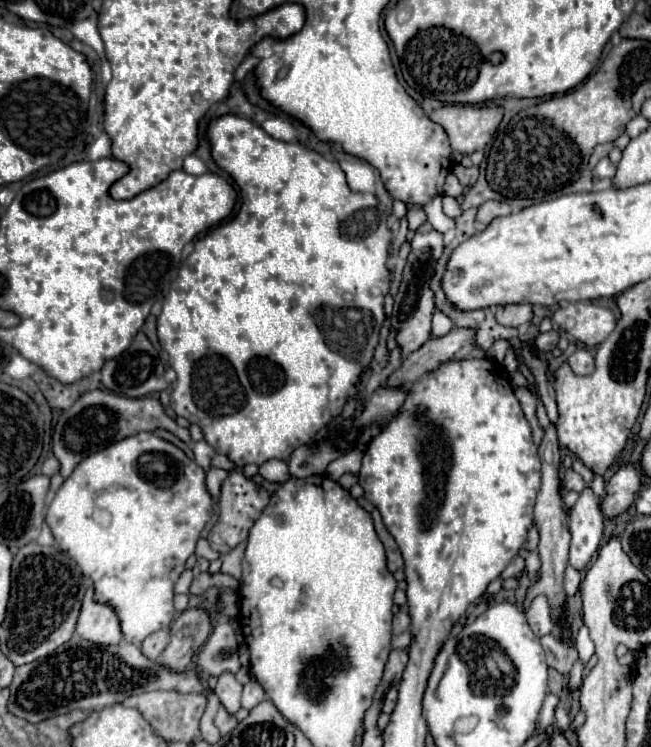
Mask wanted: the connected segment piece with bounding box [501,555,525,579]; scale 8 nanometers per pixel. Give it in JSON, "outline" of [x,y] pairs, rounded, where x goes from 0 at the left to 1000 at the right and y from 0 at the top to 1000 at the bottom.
{"outline":[[[791,746],[779,759],[776,759],[776,764],[770,767],[770,772],[773,775],[779,775],[779,772],[788,772],[788,770],[794,770],[794,767],[800,767],[806,762],[806,751],[803,751],[803,746]]]}

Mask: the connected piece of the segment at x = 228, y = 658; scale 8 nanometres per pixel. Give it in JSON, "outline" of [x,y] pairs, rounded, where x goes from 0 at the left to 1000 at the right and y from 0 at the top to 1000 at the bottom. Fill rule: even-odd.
{"outline":[[[336,834],[330,837],[321,858],[309,866],[303,877],[303,893],[327,906],[336,906],[343,898],[364,901],[370,896],[370,885],[364,877],[364,834]]]}

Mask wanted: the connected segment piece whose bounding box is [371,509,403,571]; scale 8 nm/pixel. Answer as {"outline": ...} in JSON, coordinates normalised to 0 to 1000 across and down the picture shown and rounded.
{"outline":[[[576,681],[576,684],[570,687],[570,692],[573,692],[573,697],[576,697],[576,711],[579,711],[582,722],[585,722],[588,730],[591,730],[591,738],[594,738],[594,759],[598,759],[598,764],[619,762],[619,746],[616,746],[616,740],[613,740],[613,732],[610,732],[607,722],[601,719],[601,714],[594,711],[594,705],[588,703],[588,695],[585,695],[582,684]]]}

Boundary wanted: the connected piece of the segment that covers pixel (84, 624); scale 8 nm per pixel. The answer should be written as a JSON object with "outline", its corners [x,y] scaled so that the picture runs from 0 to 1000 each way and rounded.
{"outline":[[[137,786],[127,802],[121,831],[118,831],[118,850],[155,863],[186,861],[189,847],[186,847],[186,831],[180,826],[180,818],[164,807],[146,805],[143,797],[146,797],[146,788]]]}

